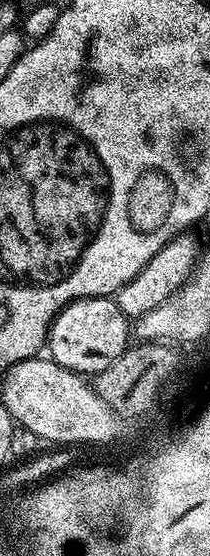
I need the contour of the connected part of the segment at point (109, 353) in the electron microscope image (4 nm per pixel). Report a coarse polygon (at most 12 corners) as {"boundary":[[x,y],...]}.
{"boundary":[[113,299],[71,300],[48,356],[97,374],[126,351],[131,321]]}

